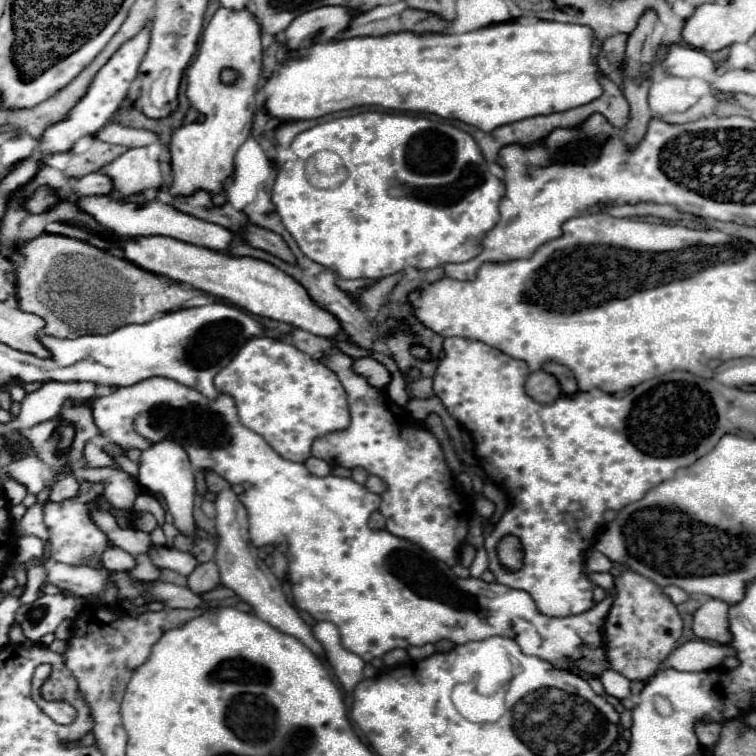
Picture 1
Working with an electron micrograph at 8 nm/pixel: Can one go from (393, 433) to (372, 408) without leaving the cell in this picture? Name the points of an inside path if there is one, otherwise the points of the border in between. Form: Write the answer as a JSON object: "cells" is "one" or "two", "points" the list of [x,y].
{"cells":"one","points":[[384,420]]}

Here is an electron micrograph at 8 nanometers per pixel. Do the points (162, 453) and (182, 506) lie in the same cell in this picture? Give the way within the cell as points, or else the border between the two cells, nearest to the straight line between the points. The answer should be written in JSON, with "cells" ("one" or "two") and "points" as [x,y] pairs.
{"cells":"one","points":[[175,479]]}

